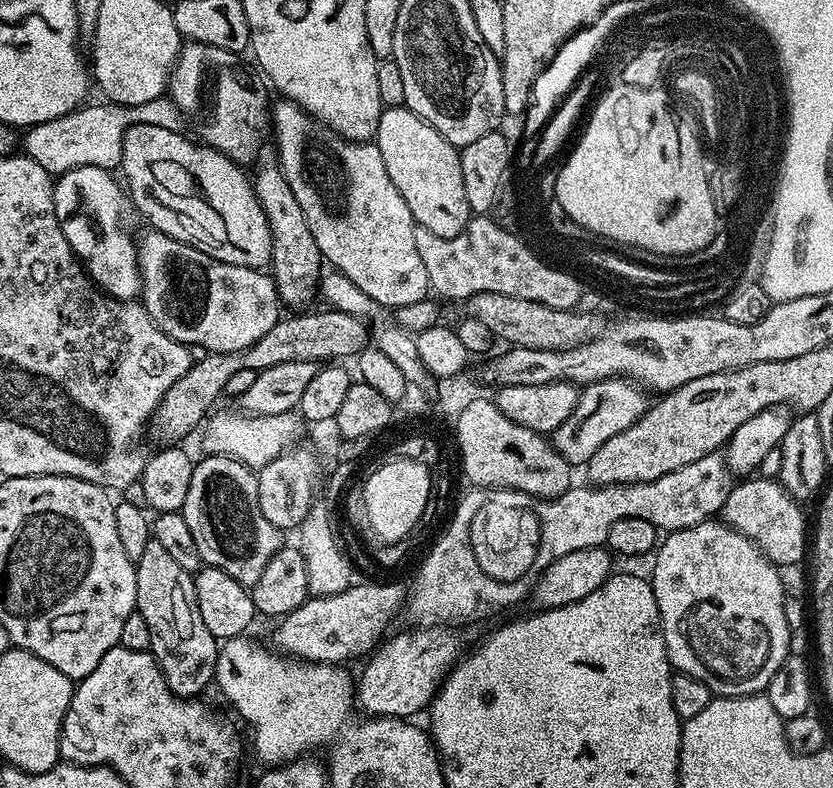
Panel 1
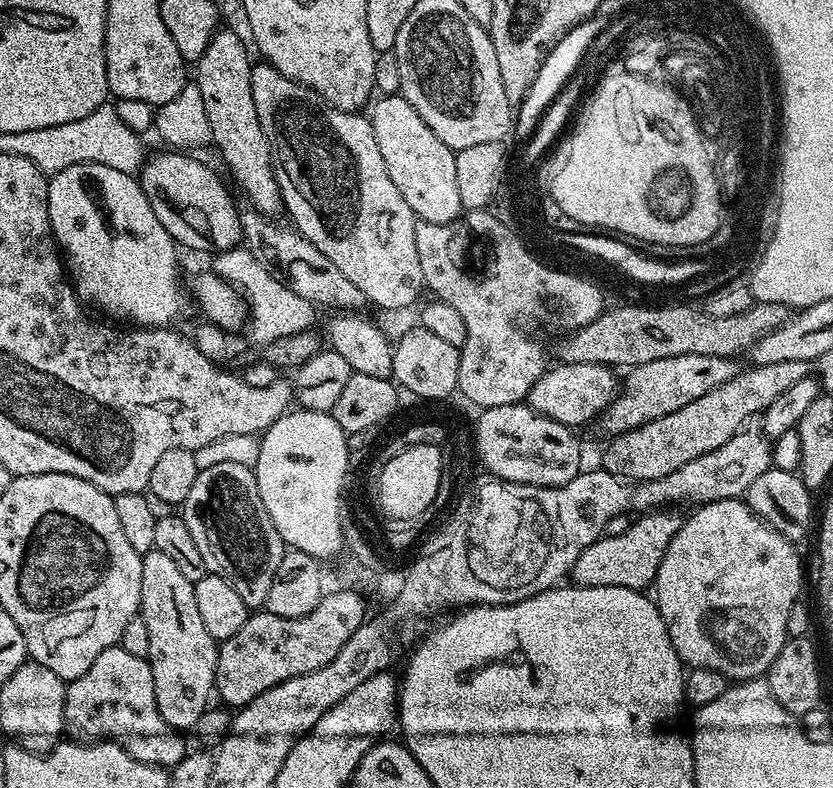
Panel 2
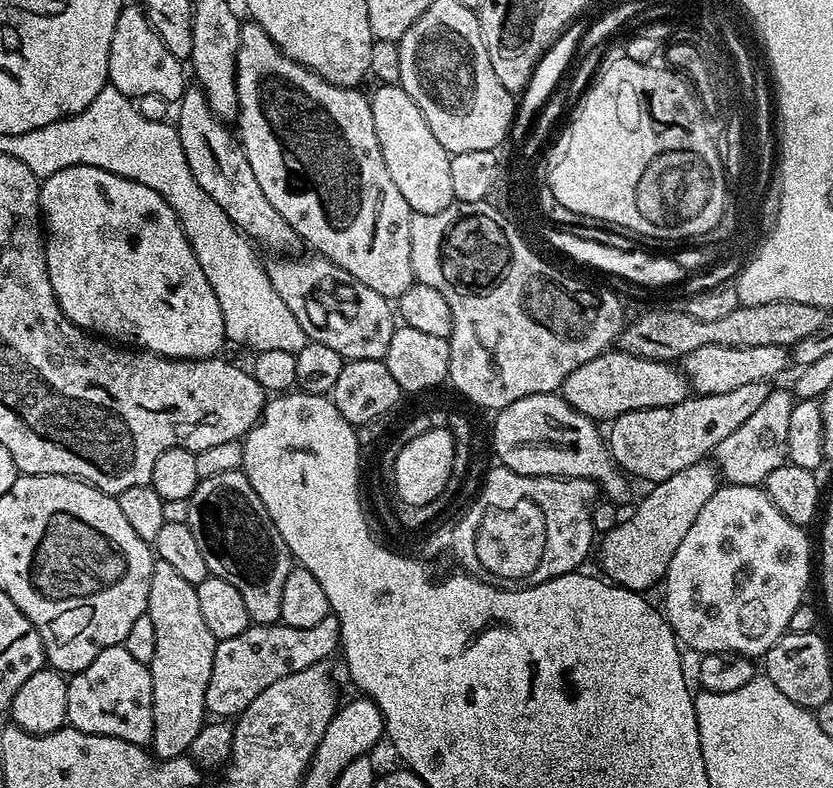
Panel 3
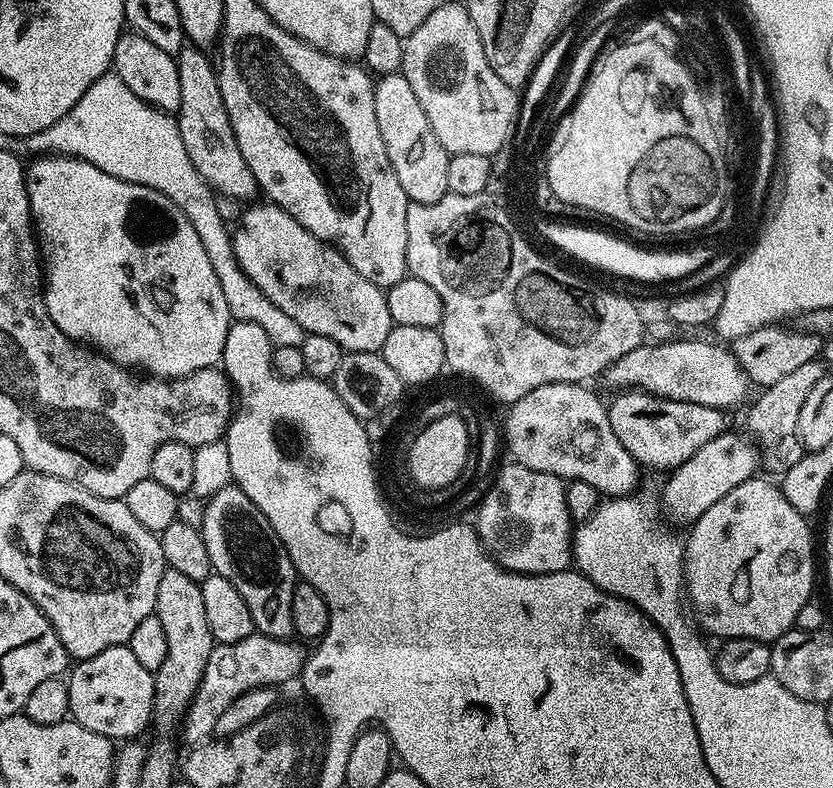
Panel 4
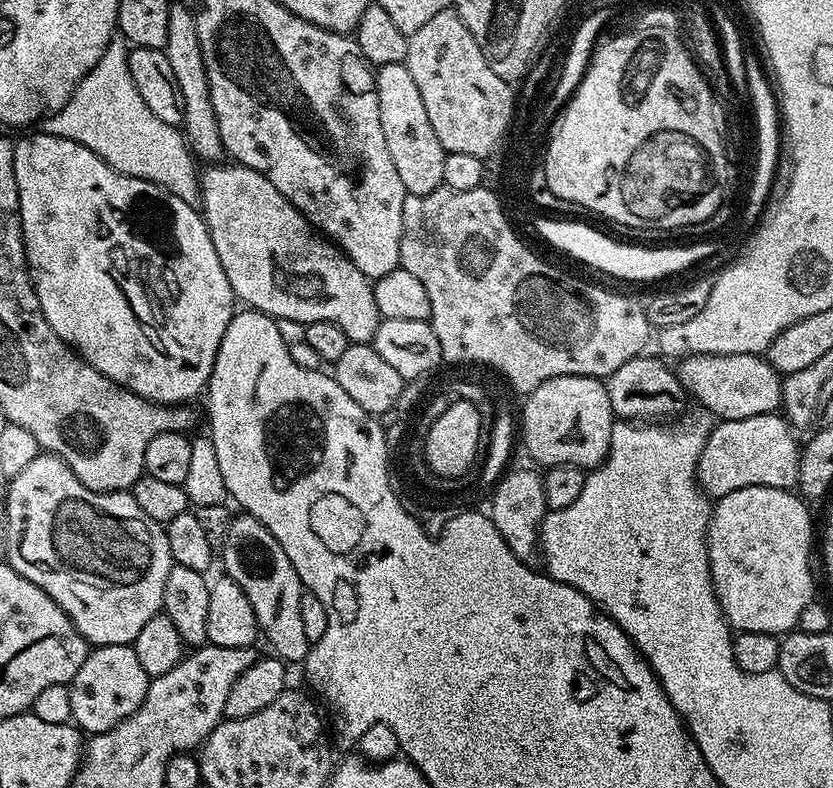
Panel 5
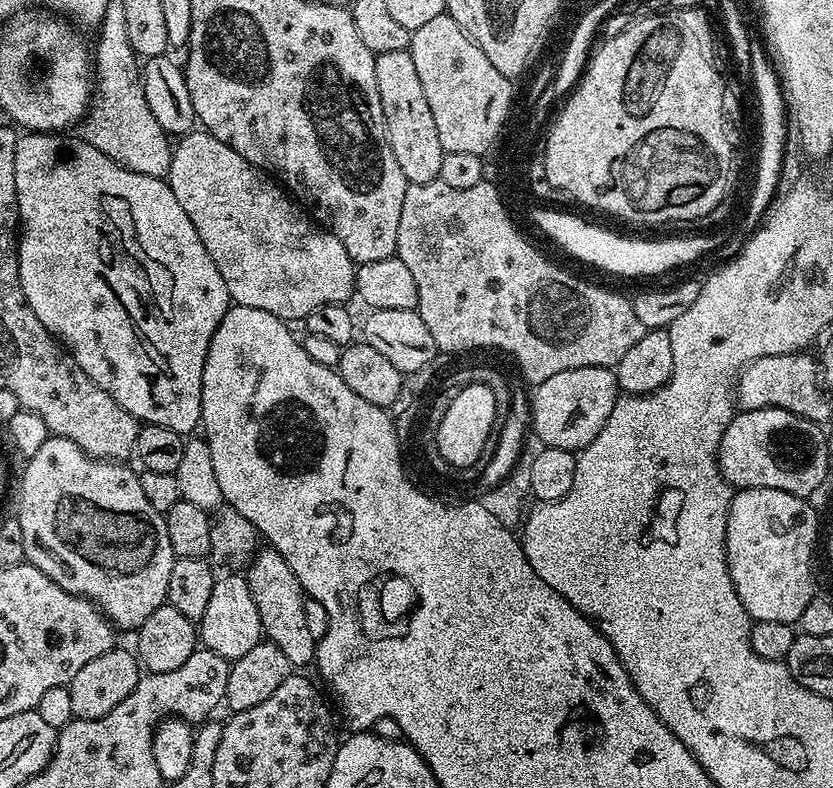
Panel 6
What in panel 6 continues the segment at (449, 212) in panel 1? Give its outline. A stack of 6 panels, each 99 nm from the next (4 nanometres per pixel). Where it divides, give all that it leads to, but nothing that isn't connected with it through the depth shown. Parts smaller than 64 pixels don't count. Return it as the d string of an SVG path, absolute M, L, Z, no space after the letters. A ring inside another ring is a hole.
M394 50L391 54L377 56L374 78L378 78L378 98L382 98L382 114L390 150L394 150L394 159L402 174L406 174L409 184L439 180L445 151L442 142L438 142L438 126L434 126L434 114L430 114L411 51Z

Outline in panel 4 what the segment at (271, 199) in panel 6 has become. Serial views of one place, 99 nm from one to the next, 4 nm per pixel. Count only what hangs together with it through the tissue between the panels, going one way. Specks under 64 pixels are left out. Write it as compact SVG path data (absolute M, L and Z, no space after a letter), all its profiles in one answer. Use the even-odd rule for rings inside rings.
M271 202L263 203L253 203L248 206L253 206L253 208L245 210L240 225L237 228L235 225L232 232L234 254L238 258L238 266L242 266L242 270L246 274L246 278L250 278L250 282L254 286L258 286L258 290L262 290L262 294L266 294L266 298L270 298L270 302L274 302L274 306L278 306L278 310L282 310L282 314L290 314L290 318L294 318L298 322L298 326L304 328L305 333L326 334L326 338L334 338L334 342L338 342L338 346L342 346L345 352L380 352L386 342L386 334L390 334L390 330L394 327L390 318L390 306L386 306L385 289L379 288L374 282L366 282L366 278L362 278L362 274L358 274L358 270L354 270L354 266L350 266L350 262L346 262L344 255L335 246L310 234L310 230L306 230L306 226L302 226L294 217L286 214L286 210L282 210L277 204Z

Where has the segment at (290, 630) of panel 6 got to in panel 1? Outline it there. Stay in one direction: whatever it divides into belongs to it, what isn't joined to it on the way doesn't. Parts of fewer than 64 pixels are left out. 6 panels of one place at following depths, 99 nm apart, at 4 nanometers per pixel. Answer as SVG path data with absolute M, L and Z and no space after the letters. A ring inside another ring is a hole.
M204 456L193 467L190 478L190 490L186 493L186 502L182 509L186 518L186 526L190 526L190 534L194 534L194 543L198 545L198 554L207 567L226 570L234 582L251 590L258 578L262 578L262 570L266 570L266 562L282 546L281 529L268 521L266 514L262 514L257 473L229 456Z

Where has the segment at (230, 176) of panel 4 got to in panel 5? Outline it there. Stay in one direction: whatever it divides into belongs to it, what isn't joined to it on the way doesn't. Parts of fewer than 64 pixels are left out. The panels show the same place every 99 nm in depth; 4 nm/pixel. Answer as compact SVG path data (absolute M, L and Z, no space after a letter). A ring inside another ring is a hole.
M169 3L170 23L166 25L166 46L163 51L170 67L174 70L174 78L182 89L182 98L186 102L186 114L182 131L192 149L193 157L204 162L216 162L225 155L222 134L218 132L218 122L214 114L214 102L210 102L210 84L206 78L206 62L202 62L202 46L198 46L198 26L196 12L184 4Z

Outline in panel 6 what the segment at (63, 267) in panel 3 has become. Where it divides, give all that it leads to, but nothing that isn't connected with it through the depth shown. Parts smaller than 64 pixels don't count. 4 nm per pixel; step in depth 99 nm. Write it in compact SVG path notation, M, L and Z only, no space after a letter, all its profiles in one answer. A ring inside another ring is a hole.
M25 131L17 139L16 149L14 150L14 186L16 187L16 208L20 212L18 221L18 251L20 254L20 285L26 294L26 302L30 306L30 310L34 310L34 314L38 314L38 322L42 322L42 326L46 326L46 330L52 336L56 337L73 358L78 362L78 366L82 366L82 370L89 378L98 386L102 386L102 390L106 390L106 394L110 394L110 398L114 398L114 402L118 402L118 406L122 406L122 410L126 410L130 415L144 424L157 424L158 426L170 426L170 430L181 434L192 434L192 432L201 427L202 421L202 374L204 373L204 363L206 362L206 354L210 350L210 342L214 338L214 330L218 330L218 326L222 322L222 318L227 314L230 301L228 291L226 290L226 282L222 278L222 274L218 274L218 266L214 266L214 262L210 258L210 254L206 250L206 246L202 242L202 238L198 238L198 230L194 230L194 222L190 222L190 218L186 214L186 210L182 210L182 206L178 202L178 198L174 198L174 190L167 182L167 179L159 176L147 176L146 174L138 174L129 168L123 168L118 162L114 162L106 154L102 154L102 150L98 150L94 146L90 146L87 140L72 136L64 136L68 134L53 134L50 132L29 132Z

